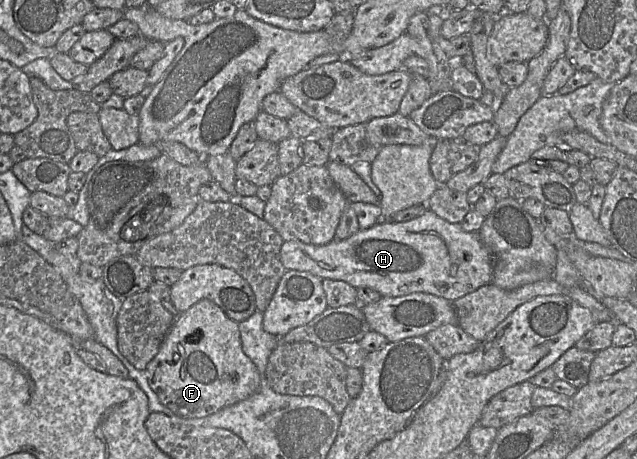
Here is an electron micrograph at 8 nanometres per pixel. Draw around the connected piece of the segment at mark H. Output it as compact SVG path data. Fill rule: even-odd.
M429 208L421 216L409 221L379 222L347 239L333 239L326 245L306 244L298 240L284 241L280 259L286 270L306 271L321 279L345 281L355 288L371 288L382 297L423 292L454 301L490 284L493 273L491 253L480 240L478 232L466 232L460 223L450 223Z

